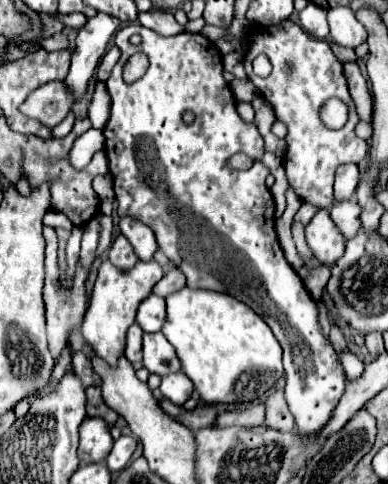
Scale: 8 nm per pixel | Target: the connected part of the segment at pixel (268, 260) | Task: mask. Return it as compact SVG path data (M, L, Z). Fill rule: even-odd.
M129 24L125 28L121 28L117 34L115 34L115 46L121 50L121 58L119 62L115 64L115 68L111 70L111 76L109 80L105 82L107 84L107 90L109 90L109 96L111 96L111 118L109 122L105 124L103 128L103 136L105 136L105 154L109 158L109 170L115 178L115 198L117 198L117 212L119 216L135 216L139 218L141 222L147 222L147 226L151 226L151 230L155 232L157 236L157 242L159 242L159 248L167 254L167 258L179 268L185 272L187 276L187 286L191 288L207 288L207 290L219 290L219 292L225 292L225 294L231 294L233 298L245 302L251 310L255 310L267 324L269 328L273 330L275 338L279 340L281 348L283 348L283 364L285 364L285 378L287 378L287 384L285 384L285 400L289 404L289 410L293 412L295 416L295 426L299 430L299 434L311 434L311 432L317 432L319 428L323 428L323 424L327 424L335 404L339 402L341 394L343 394L343 388L345 388L345 372L343 372L343 366L337 358L337 352L333 348L333 344L329 340L325 340L323 332L321 332L321 324L319 324L319 310L317 310L317 304L315 300L311 298L311 294L305 290L303 286L303 280L297 276L297 272L289 266L289 262L285 260L283 256L283 250L279 246L279 240L277 240L277 232L275 232L275 202L273 202L273 196L269 192L269 188L265 186L265 178L267 178L267 168L259 162L259 156L263 154L263 138L261 134L257 132L257 126L255 124L247 124L239 118L237 114L237 100L229 88L229 84L225 82L223 78L223 62L221 62L221 52L219 48L209 40L205 38L203 34L191 34L191 32L181 32L177 36L171 36L171 38L165 38L165 36L159 36L147 28L143 28L141 24ZM133 34L141 34L141 44L139 46L133 46L129 42L129 38ZM135 52L143 52L149 56L151 64L149 64L149 70L145 72L143 78L135 80L133 84L127 84L121 76L121 70L123 70L123 64L127 62L127 58ZM191 110L195 114L195 122L193 124L183 124L181 116L183 112ZM237 152L243 152L247 154L249 158L253 158L253 166L245 172L241 170L233 170L227 166L227 160L237 154Z

